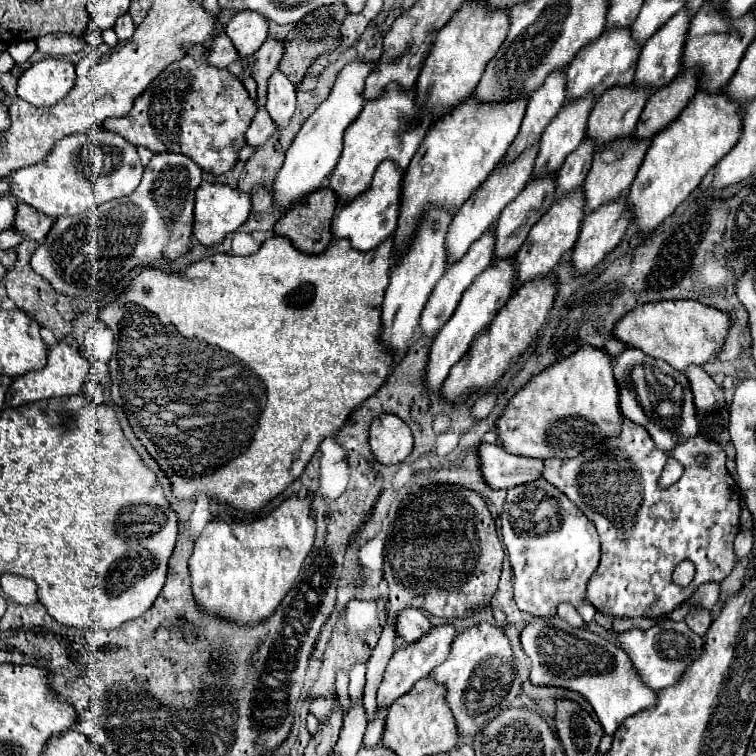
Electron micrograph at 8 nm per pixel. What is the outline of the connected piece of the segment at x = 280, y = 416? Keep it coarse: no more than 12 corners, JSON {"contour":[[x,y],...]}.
{"contour":[[392,238],[100,312],[174,496],[260,510],[388,382]]}

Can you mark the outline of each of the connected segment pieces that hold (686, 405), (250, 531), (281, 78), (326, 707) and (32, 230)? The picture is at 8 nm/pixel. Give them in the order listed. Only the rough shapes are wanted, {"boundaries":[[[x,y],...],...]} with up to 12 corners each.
{"boundaries":[[[634,348],[614,356],[622,416],[658,444],[698,432],[690,382]],[[312,492],[252,522],[210,518],[190,558],[196,602],[270,616],[316,532]],[[280,70],[270,78],[266,110],[276,130],[296,110],[296,86]],[[314,696],[310,712],[316,718],[326,718],[334,700]],[[18,204],[12,228],[42,242],[52,222]]]}

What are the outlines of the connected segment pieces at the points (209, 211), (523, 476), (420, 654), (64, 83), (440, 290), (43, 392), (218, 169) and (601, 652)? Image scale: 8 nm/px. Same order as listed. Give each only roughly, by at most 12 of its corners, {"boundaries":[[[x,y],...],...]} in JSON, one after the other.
{"boundaries":[[[220,182],[196,192],[194,236],[204,246],[238,230],[248,192]],[[480,444],[478,464],[490,488],[514,488],[542,476],[544,462]],[[434,626],[396,650],[378,688],[390,706],[450,654],[456,628]],[[44,58],[20,74],[16,94],[52,106],[70,92],[72,62]],[[494,230],[448,266],[422,316],[422,334],[436,334],[464,290],[494,258]],[[72,336],[14,378],[6,406],[80,394],[90,364]],[[204,46],[102,128],[206,172],[238,162],[258,108]],[[560,616],[520,634],[530,682],[574,690],[610,736],[656,704],[626,654]]]}

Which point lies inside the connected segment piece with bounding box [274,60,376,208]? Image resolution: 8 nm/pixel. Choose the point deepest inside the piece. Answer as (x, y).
(314, 153)

